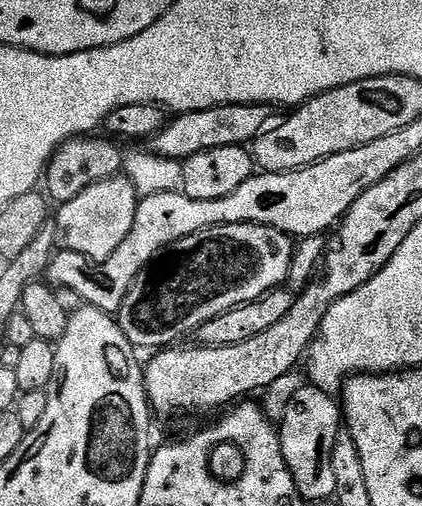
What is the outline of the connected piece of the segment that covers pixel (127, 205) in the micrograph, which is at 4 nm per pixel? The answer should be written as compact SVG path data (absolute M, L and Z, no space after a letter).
M119 174L88 186L72 202L61 205L56 212L57 239L68 252L84 254L93 260L108 258L128 238L140 197L125 174Z

